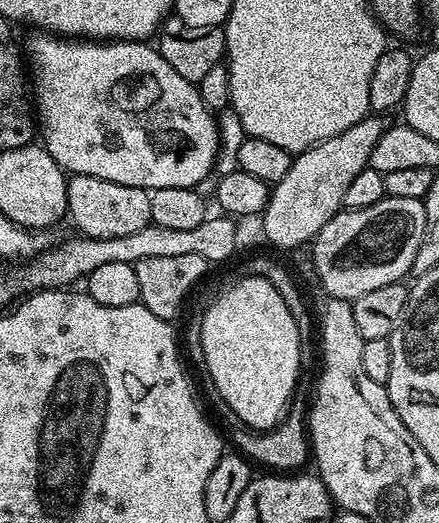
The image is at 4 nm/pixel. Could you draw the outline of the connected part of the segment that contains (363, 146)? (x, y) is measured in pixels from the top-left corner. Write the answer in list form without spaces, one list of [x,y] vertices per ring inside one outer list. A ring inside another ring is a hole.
[[[368,114],[361,122],[349,126],[349,130],[341,130],[341,134],[333,134],[333,138],[312,144],[292,159],[289,174],[270,189],[267,207],[261,213],[263,232],[273,247],[310,245],[325,222],[340,212],[349,182],[370,165],[373,146],[377,146],[385,127],[383,120],[382,115]]]

